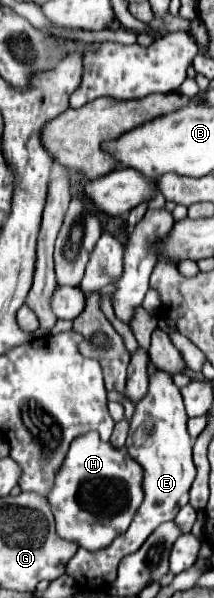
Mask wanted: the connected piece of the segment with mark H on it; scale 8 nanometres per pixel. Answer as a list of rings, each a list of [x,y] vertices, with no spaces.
[[[87,433],[87,435],[77,437],[71,443],[69,453],[67,453],[61,469],[57,471],[55,485],[49,491],[47,499],[53,507],[53,515],[59,525],[59,535],[63,539],[75,541],[79,547],[83,547],[87,551],[101,551],[109,543],[113,543],[115,537],[125,533],[129,523],[133,521],[133,517],[143,501],[143,469],[137,461],[133,461],[129,457],[125,447],[117,449],[111,443],[101,441],[99,433]]]

